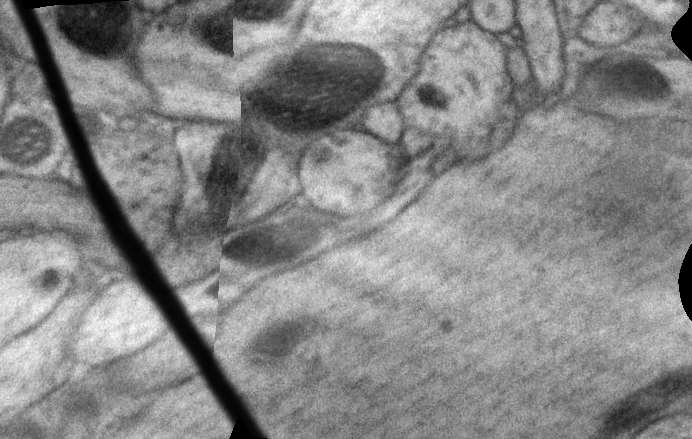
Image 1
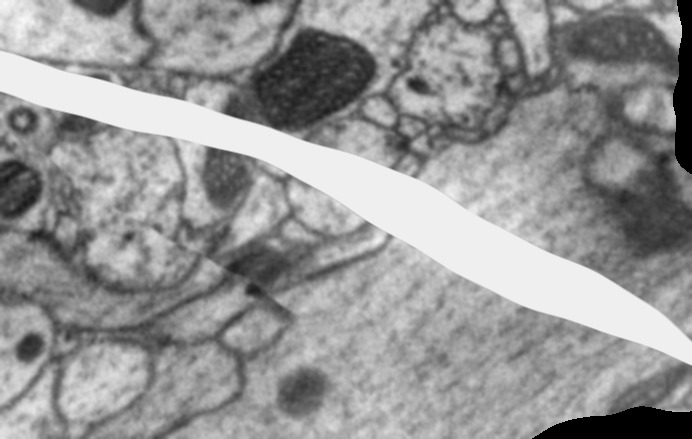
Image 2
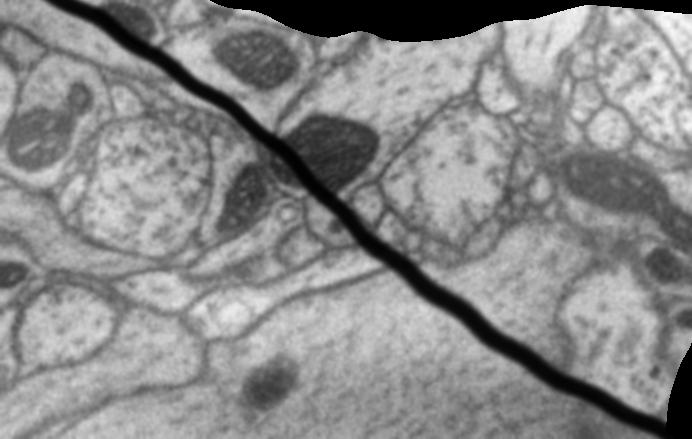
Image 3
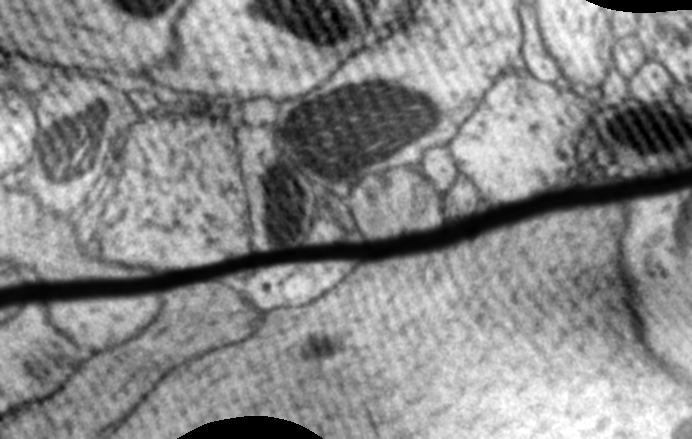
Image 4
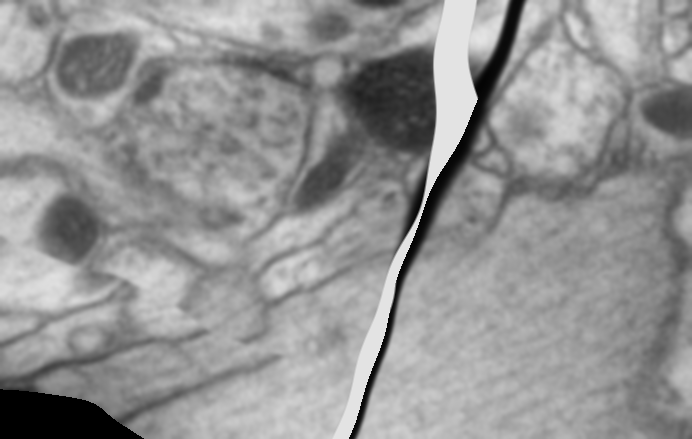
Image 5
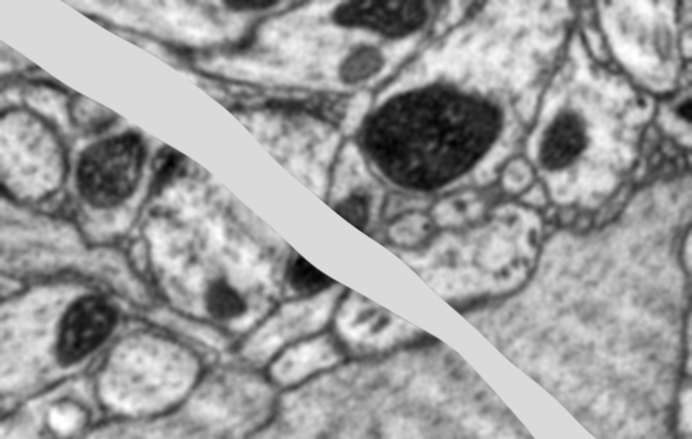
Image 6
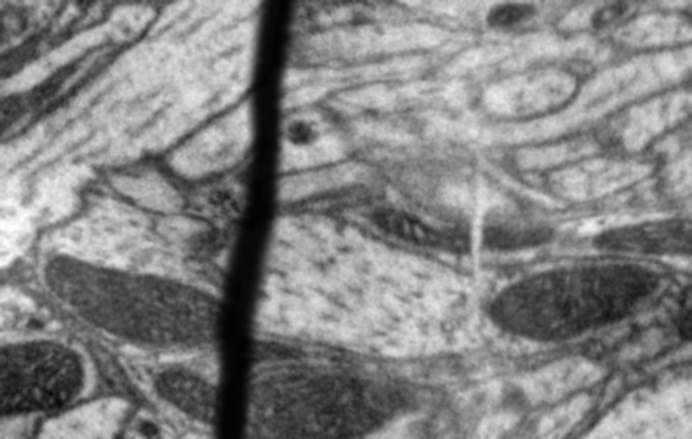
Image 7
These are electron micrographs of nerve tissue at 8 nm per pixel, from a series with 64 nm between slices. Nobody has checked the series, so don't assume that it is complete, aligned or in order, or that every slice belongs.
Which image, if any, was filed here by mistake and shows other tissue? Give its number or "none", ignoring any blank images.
7

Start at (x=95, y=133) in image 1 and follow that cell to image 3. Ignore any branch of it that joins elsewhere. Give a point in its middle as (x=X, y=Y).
(x=127, y=104)

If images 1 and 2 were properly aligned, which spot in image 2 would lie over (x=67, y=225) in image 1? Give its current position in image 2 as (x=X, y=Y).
(x=47, y=284)

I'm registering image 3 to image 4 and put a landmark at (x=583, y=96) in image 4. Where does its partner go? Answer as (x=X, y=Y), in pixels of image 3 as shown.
(x=529, y=130)

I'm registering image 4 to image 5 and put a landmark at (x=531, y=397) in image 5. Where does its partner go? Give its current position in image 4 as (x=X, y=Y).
(x=531, y=398)

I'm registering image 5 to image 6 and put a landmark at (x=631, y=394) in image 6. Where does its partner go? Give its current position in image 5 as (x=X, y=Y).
(x=594, y=367)

